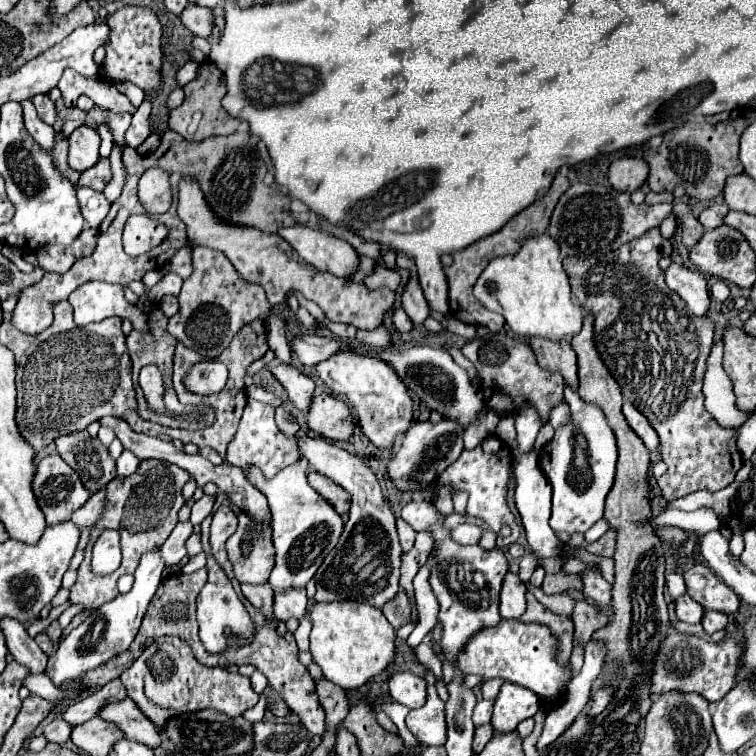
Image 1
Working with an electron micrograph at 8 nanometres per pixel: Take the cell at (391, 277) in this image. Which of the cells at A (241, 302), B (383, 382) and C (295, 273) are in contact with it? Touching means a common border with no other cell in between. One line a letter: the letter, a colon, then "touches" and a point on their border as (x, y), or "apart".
A: apart
B: apart
C: touches (377, 289)

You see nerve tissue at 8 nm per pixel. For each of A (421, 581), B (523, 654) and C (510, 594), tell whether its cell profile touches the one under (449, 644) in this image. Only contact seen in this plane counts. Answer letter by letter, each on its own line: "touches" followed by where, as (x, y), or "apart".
A: touches (431, 586)
B: touches (467, 640)
C: touches (499, 594)

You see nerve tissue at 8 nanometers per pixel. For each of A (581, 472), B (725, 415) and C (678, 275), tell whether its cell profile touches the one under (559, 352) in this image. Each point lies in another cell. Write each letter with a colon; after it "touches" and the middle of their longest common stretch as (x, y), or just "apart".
A: touches (571, 388)
B: apart
C: apart

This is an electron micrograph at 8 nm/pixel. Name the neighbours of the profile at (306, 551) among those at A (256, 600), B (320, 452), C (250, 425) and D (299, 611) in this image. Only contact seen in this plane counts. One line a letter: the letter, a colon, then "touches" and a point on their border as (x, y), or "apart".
A: touches (271, 588)
B: touches (331, 550)
C: touches (276, 473)
D: touches (290, 589)

